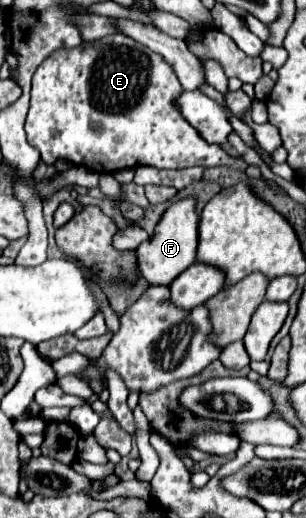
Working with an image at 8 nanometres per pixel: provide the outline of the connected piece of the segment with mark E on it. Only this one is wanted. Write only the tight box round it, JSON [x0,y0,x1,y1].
[26,33,246,175]

